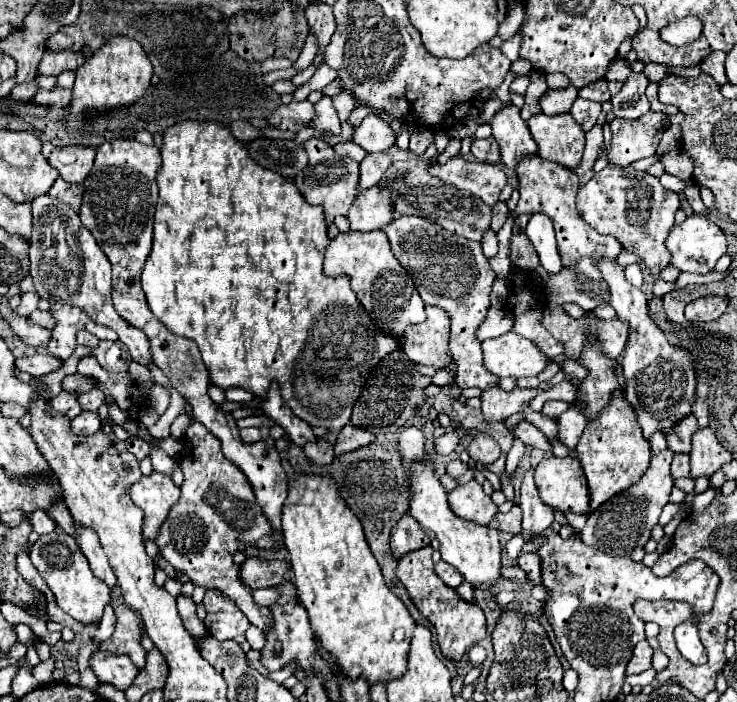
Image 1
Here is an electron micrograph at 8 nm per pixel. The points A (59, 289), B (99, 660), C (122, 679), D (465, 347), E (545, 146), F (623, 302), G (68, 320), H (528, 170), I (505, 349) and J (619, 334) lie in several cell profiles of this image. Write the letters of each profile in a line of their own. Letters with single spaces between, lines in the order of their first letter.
A
B C
D
E
F
G
H
I
J

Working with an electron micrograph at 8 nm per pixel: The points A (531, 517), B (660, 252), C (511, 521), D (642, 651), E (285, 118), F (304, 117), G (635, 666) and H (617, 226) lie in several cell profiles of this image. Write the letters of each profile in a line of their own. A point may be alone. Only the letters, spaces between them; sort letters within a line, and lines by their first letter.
A
B H
C
D G
E F

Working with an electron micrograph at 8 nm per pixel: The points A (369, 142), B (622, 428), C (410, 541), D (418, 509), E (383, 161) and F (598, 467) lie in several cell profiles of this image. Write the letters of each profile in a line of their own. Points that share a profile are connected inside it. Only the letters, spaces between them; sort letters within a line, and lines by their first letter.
A
B F
C
D
E

